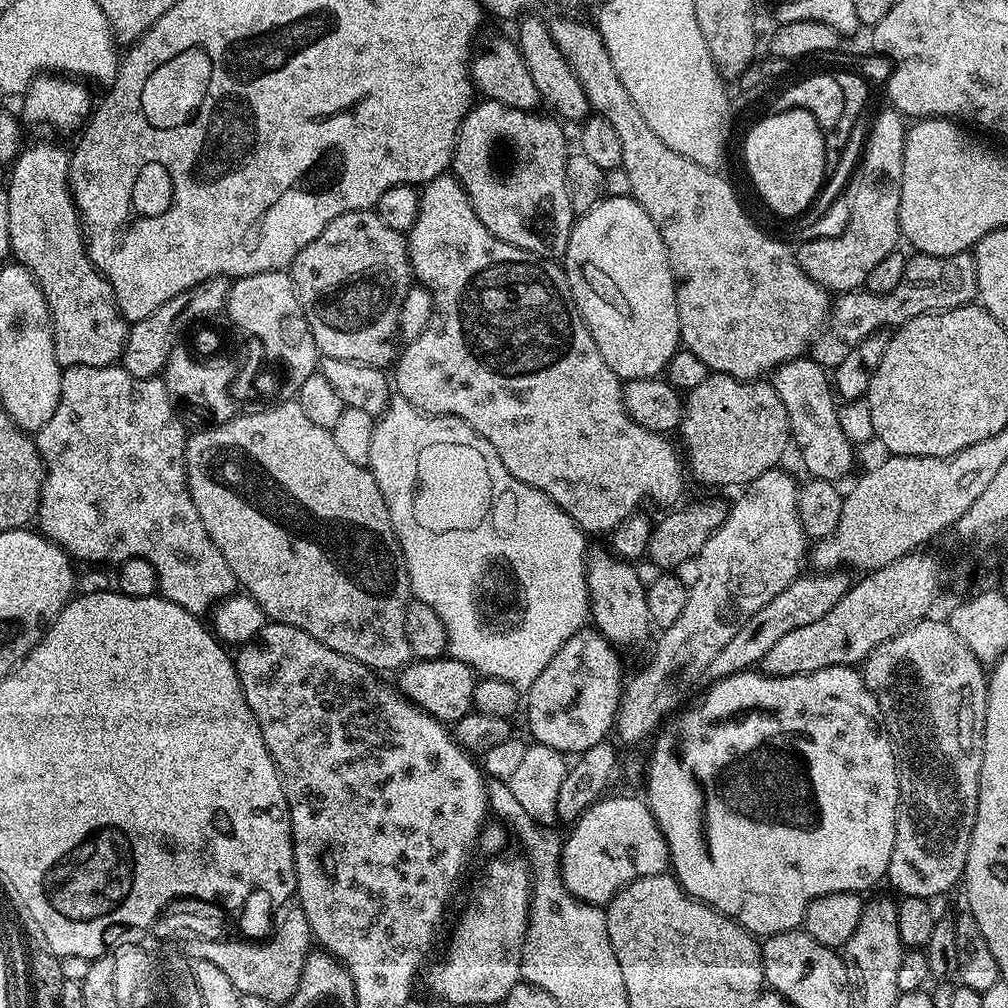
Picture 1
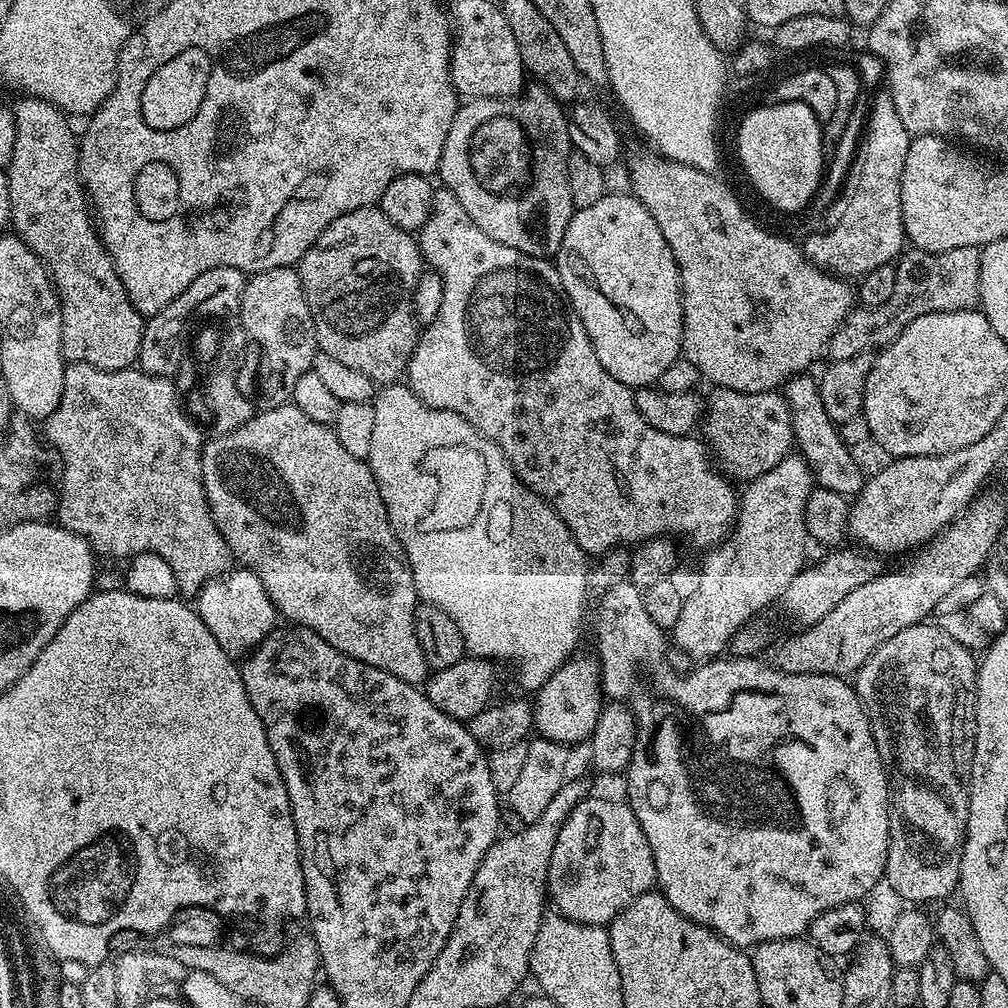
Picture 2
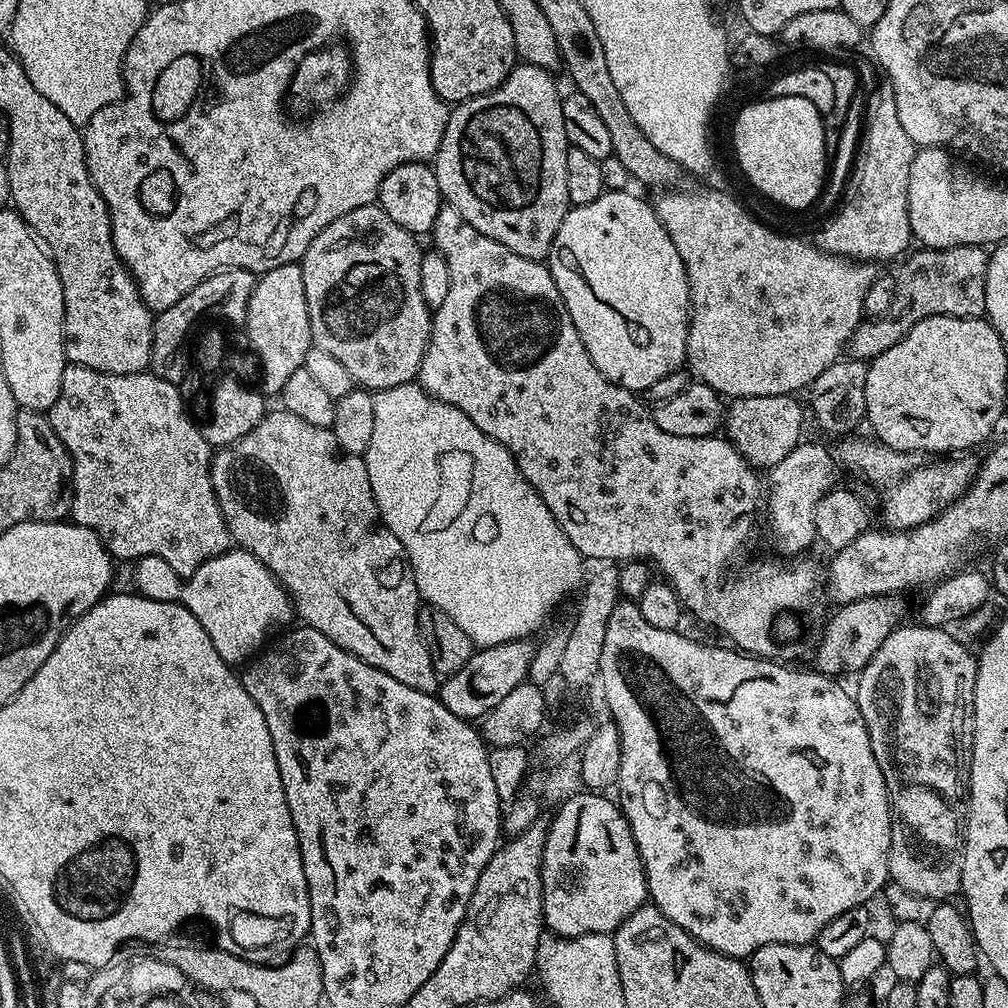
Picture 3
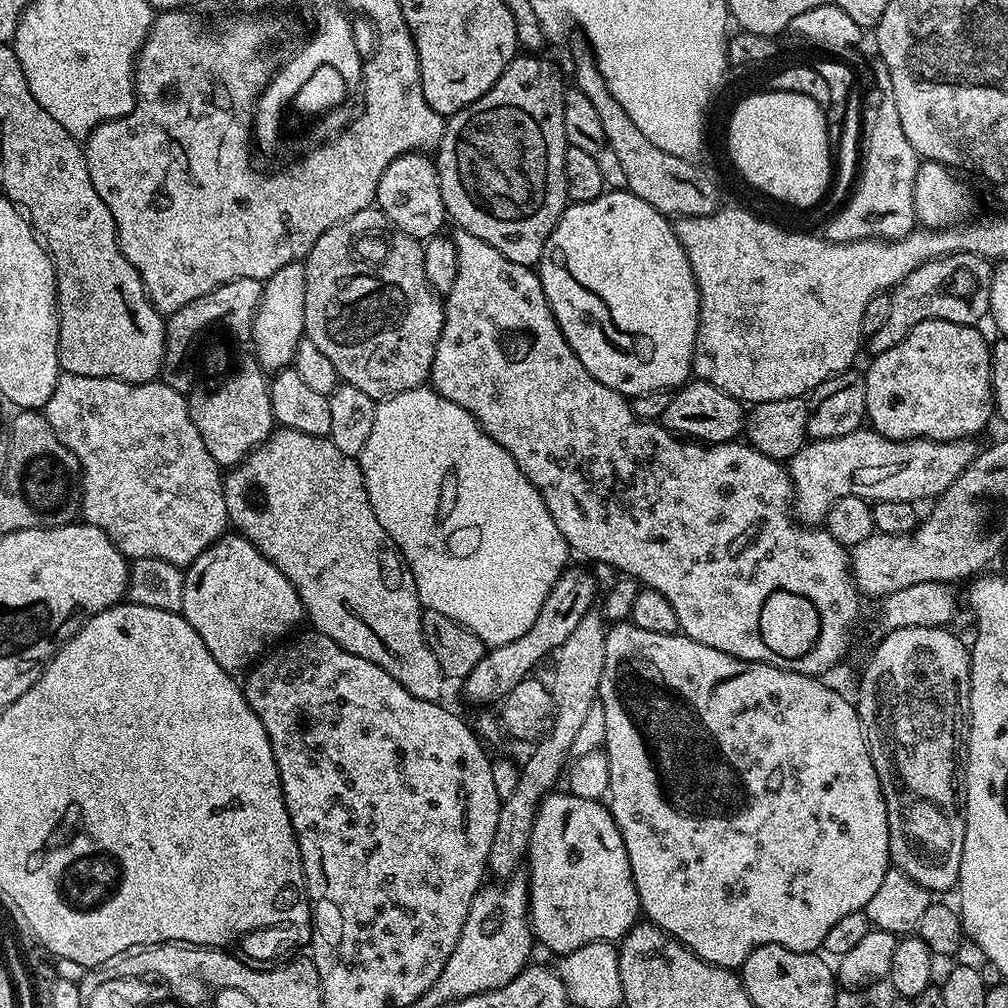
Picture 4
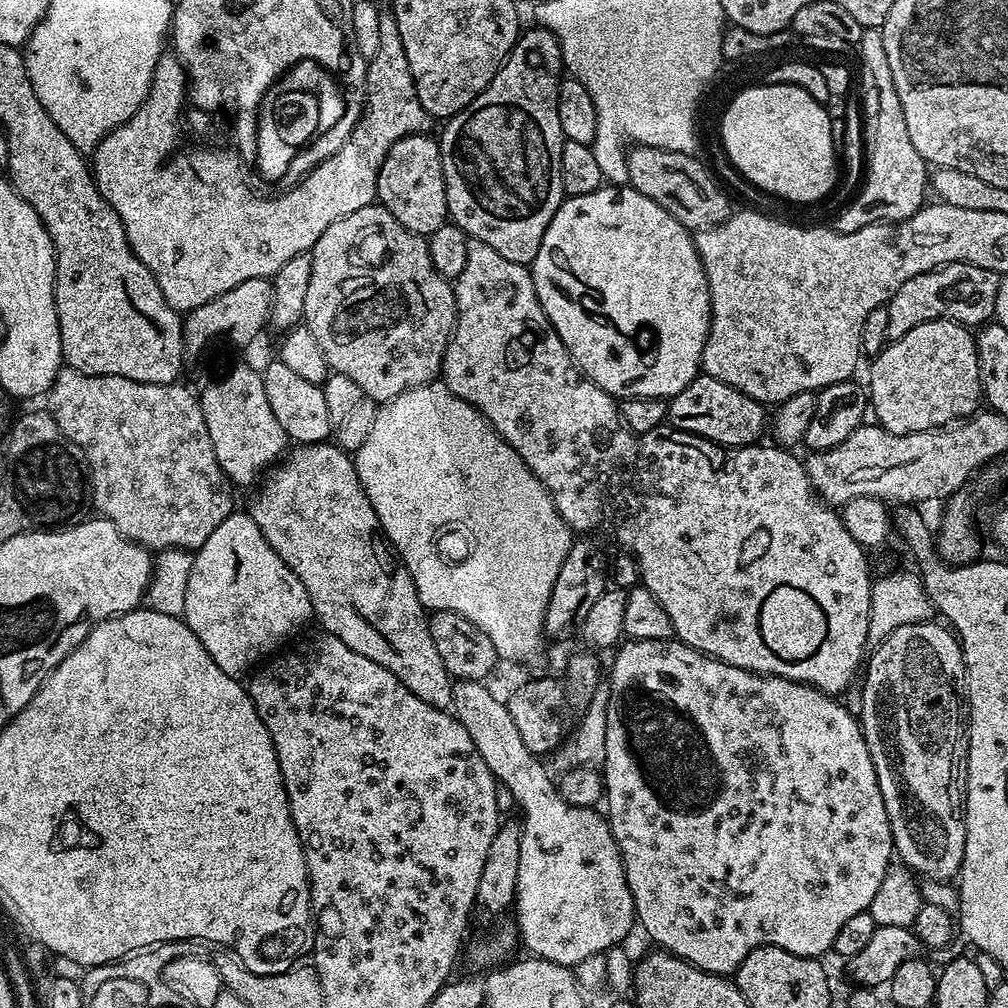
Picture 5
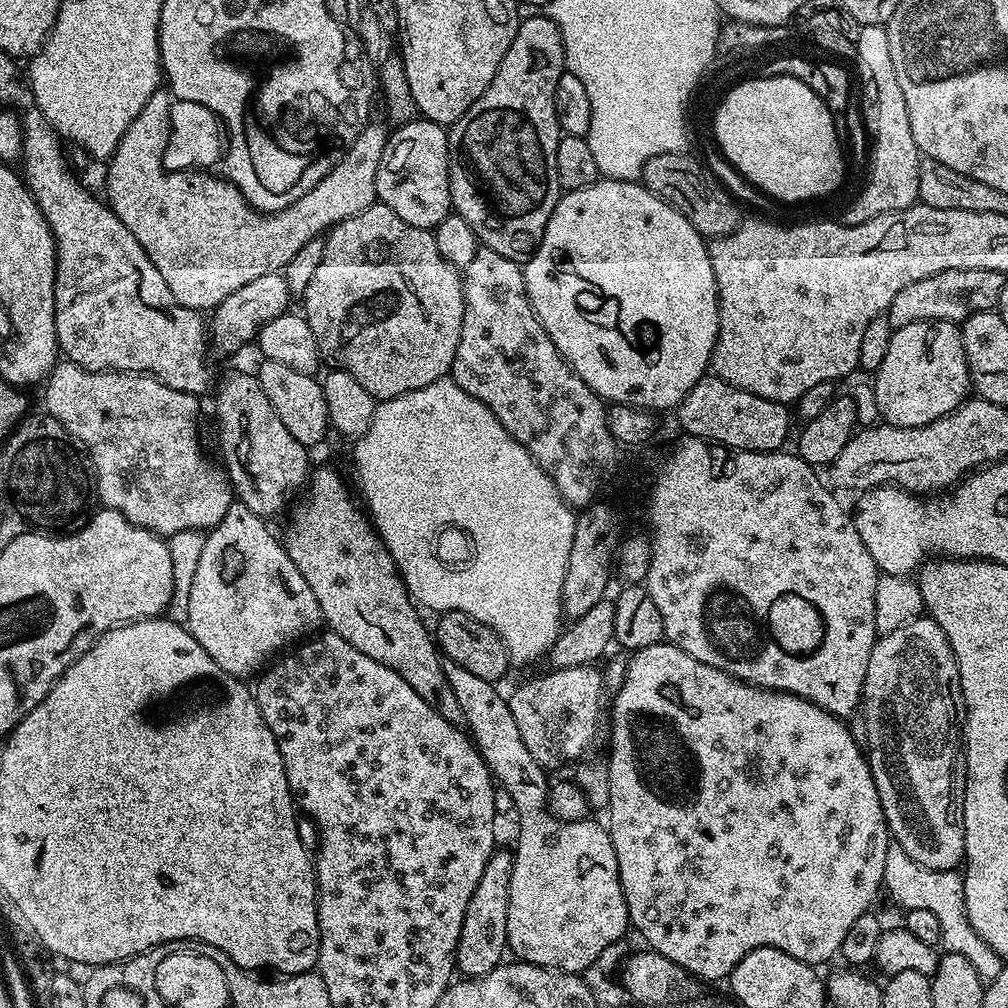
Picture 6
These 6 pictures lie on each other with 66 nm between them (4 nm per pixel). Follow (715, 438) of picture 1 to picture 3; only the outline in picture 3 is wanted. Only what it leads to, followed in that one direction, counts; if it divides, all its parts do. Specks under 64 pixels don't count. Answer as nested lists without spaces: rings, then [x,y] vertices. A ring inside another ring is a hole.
[[[795,395],[766,398],[738,398],[726,408],[726,436],[757,470],[770,470],[802,443],[804,412]],[[728,428],[728,432],[727,432]]]

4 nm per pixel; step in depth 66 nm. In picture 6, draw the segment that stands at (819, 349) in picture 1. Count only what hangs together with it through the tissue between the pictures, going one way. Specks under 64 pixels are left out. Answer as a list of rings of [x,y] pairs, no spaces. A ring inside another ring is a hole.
[[[942,270],[930,278],[918,278],[918,282],[910,282],[910,286],[898,290],[886,315],[894,330],[923,320],[963,322],[976,312],[993,311],[1005,283],[1005,273],[994,270]]]

